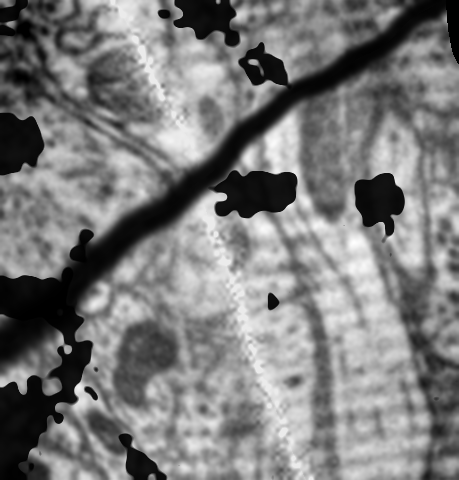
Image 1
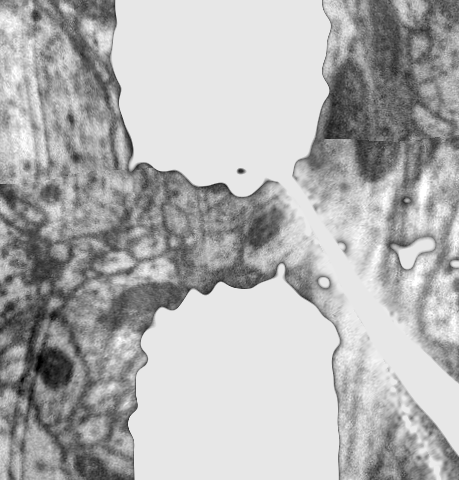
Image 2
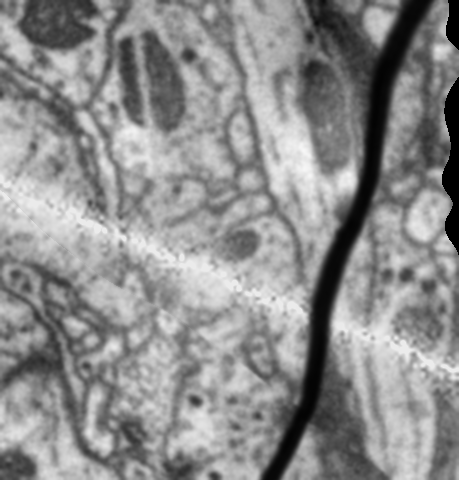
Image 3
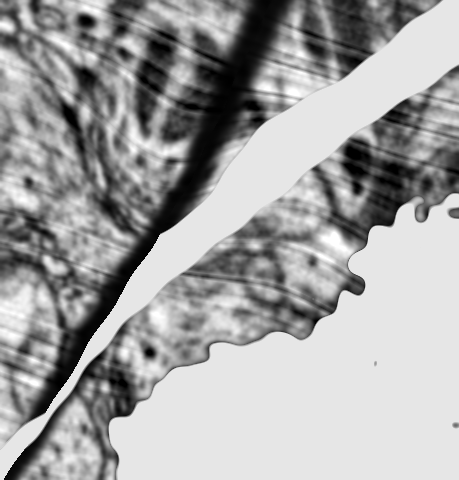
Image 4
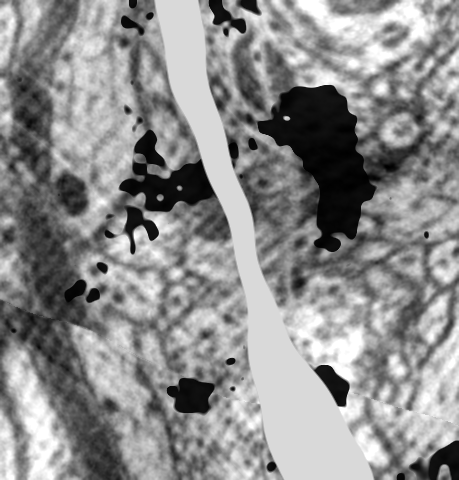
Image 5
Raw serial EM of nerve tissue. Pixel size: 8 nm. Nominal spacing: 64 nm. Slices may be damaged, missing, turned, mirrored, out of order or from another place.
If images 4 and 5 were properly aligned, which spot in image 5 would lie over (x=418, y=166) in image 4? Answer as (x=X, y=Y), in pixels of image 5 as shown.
(x=4, y=204)

